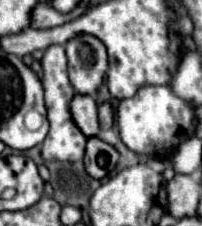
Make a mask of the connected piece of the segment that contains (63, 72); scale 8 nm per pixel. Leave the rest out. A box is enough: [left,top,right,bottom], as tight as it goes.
[41,45,87,161]

